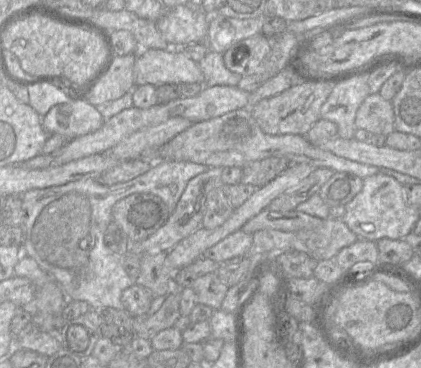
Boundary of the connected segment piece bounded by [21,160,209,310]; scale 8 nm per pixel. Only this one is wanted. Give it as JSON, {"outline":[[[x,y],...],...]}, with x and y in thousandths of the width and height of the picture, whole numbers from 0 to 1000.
{"outline":[[[371,438],[347,470],[264,505],[242,503],[223,484],[204,484],[143,505],[71,514],[50,530],[59,573],[52,693],[78,701],[93,726],[140,772],[162,815],[200,818],[223,842],[295,840],[287,821],[290,796],[321,764],[295,731],[290,696],[271,688],[247,658],[249,628],[266,601],[268,560],[311,527],[349,524],[375,533],[409,576],[451,486],[494,457],[451,438]]]}

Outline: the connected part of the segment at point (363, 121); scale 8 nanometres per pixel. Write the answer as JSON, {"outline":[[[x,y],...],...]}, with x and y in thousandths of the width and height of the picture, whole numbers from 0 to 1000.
{"outline":[[[879,253],[853,288],[843,318],[846,351],[886,364],[924,367],[938,353],[938,321],[929,274],[900,253]]]}

